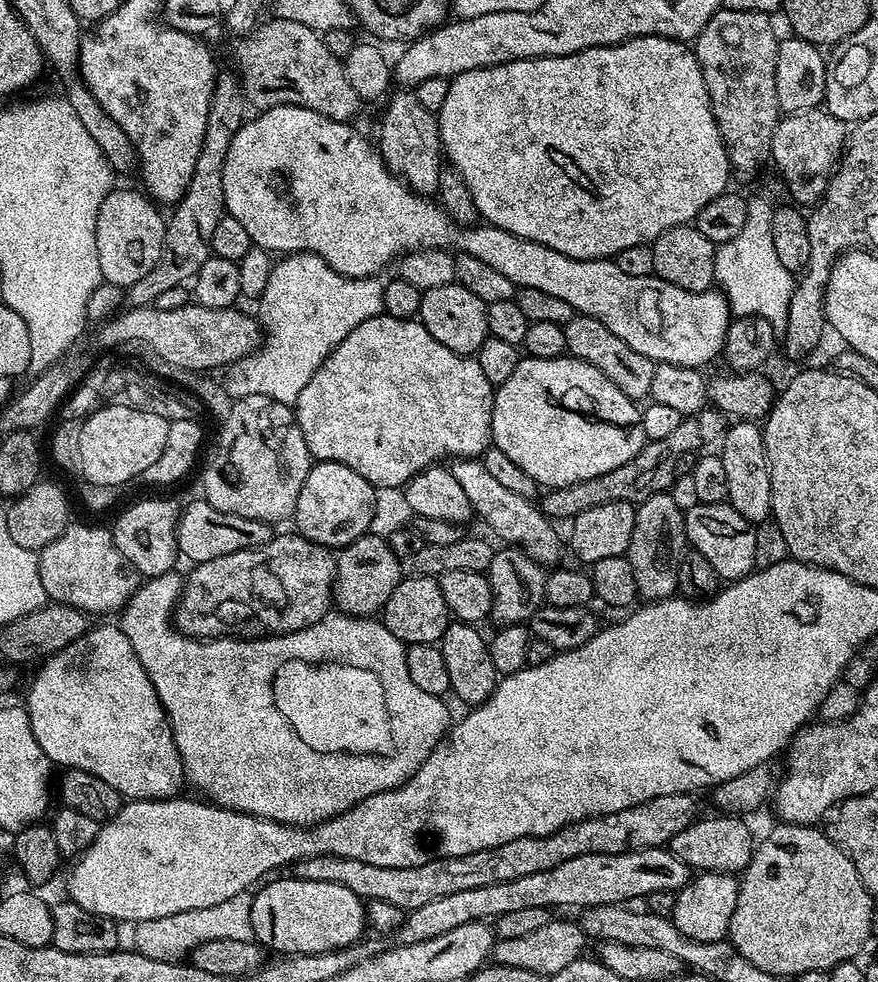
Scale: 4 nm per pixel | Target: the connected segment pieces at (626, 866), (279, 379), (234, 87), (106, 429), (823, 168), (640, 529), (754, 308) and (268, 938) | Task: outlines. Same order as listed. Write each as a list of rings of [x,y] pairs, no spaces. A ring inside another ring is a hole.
[[[667,847],[642,848],[639,852],[622,854],[586,854],[570,858],[570,862],[562,862],[550,870],[526,874],[526,878],[518,878],[514,882],[477,886],[475,890],[461,890],[446,894],[446,898],[434,898],[434,902],[426,902],[426,906],[411,909],[401,919],[394,936],[399,943],[413,944],[438,938],[438,934],[446,934],[446,930],[454,930],[454,926],[487,921],[502,914],[511,914],[514,910],[551,909],[552,904],[577,910],[597,908],[603,904],[624,906],[628,900],[654,894],[654,890],[677,893],[688,885],[693,875],[693,869],[669,852]]]
[[[288,254],[277,259],[272,266],[270,282],[258,301],[258,319],[262,329],[262,343],[249,356],[237,360],[227,369],[228,377],[223,377],[224,389],[234,398],[262,394],[274,398],[274,402],[295,405],[298,394],[314,378],[327,356],[340,345],[342,338],[350,334],[362,322],[381,315],[384,312],[385,281],[371,276],[343,276],[320,256],[311,254]]]
[[[217,71],[216,85],[212,91],[212,105],[210,114],[206,122],[206,134],[202,142],[202,150],[198,154],[196,169],[189,182],[184,197],[179,204],[175,205],[176,212],[166,220],[164,230],[164,249],[154,262],[154,270],[138,282],[131,284],[124,293],[124,304],[128,308],[147,308],[155,305],[165,290],[187,285],[195,280],[198,270],[202,270],[202,262],[206,262],[212,255],[210,238],[214,231],[214,226],[218,223],[218,218],[226,215],[224,206],[224,159],[228,153],[228,148],[232,140],[236,137],[236,131],[241,124],[245,123],[244,108],[244,89],[240,87],[240,77],[235,71]]]
[[[108,402],[103,407],[97,409],[80,425],[78,436],[78,455],[81,459],[79,464],[79,475],[84,475],[89,485],[97,488],[107,488],[115,490],[119,484],[128,484],[131,480],[139,481],[158,458],[162,458],[162,452],[166,450],[166,434],[170,420],[162,417],[159,411],[147,408],[133,407],[128,402],[114,404]]]
[[[823,107],[781,115],[774,130],[770,160],[771,163],[776,163],[781,178],[788,183],[788,192],[797,205],[819,204],[824,197],[824,191],[828,189],[832,173],[836,171],[836,165],[840,163],[845,143],[845,121],[834,118],[834,114],[830,114]]]
[[[653,492],[640,501],[634,518],[634,534],[626,555],[634,570],[637,593],[645,601],[667,600],[677,595],[678,566],[685,551],[684,512],[676,505],[672,494]]]
[[[764,198],[747,199],[747,214],[741,233],[719,245],[715,256],[715,283],[728,299],[735,315],[764,317],[782,334],[788,321],[789,302],[796,285],[794,274],[782,266],[775,253],[773,203]]]
[[[287,878],[288,880],[272,880],[269,879],[263,885],[264,889],[260,893],[252,896],[252,934],[259,943],[263,944],[265,949],[276,951],[276,954],[318,954],[319,952],[337,952],[339,948],[350,948],[357,943],[363,932],[366,932],[366,904],[360,897],[354,895],[350,890],[346,890],[346,886],[334,886],[334,882],[310,882],[309,880],[297,880],[295,878]]]

